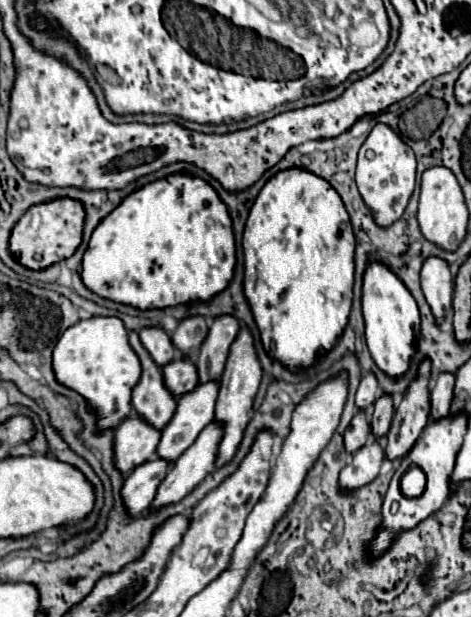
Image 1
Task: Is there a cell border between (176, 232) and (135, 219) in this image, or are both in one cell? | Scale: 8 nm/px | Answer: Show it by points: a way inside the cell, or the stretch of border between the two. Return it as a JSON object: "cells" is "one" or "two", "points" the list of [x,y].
{"cells":"one","points":[[155,227]]}

